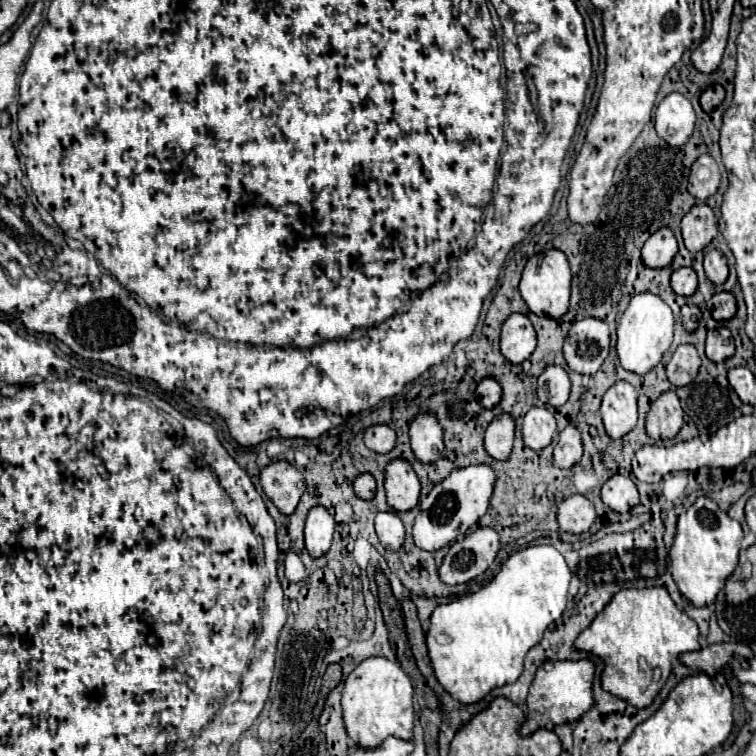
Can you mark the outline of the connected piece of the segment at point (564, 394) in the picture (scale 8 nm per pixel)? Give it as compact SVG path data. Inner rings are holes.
M548 366L538 378L538 398L550 406L566 404L570 396L570 378L562 366Z

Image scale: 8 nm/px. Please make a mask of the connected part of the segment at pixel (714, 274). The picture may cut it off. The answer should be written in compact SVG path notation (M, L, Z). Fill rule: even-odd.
M708 250L704 256L704 270L714 284L724 284L728 278L728 264L724 254L720 250Z

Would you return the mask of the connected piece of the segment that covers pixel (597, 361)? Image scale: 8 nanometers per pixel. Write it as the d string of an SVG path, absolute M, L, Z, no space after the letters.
M596 318L576 322L564 342L564 358L574 372L596 374L608 356L608 324Z

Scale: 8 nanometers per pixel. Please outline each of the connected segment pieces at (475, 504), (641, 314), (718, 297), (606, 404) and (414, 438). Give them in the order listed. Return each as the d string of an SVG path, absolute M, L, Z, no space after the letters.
M476 464L452 472L446 480L436 484L430 494L420 502L420 512L414 520L414 544L422 550L438 550L452 544L460 534L464 534L478 518L488 510L496 474L490 466Z
M650 292L636 294L618 322L616 352L618 352L618 360L622 368L634 374L650 372L662 360L664 352L670 348L672 330L674 330L674 316L670 306L656 294L650 294Z
M730 292L714 294L708 302L708 310L712 312L714 320L730 320L736 314L736 300Z
M616 382L604 396L600 412L604 420L606 434L610 438L622 438L626 436L638 420L636 412L636 390L628 382Z
M420 414L414 418L414 422L410 424L410 444L414 456L424 464L432 464L440 458L444 442L442 442L442 428L436 416Z

